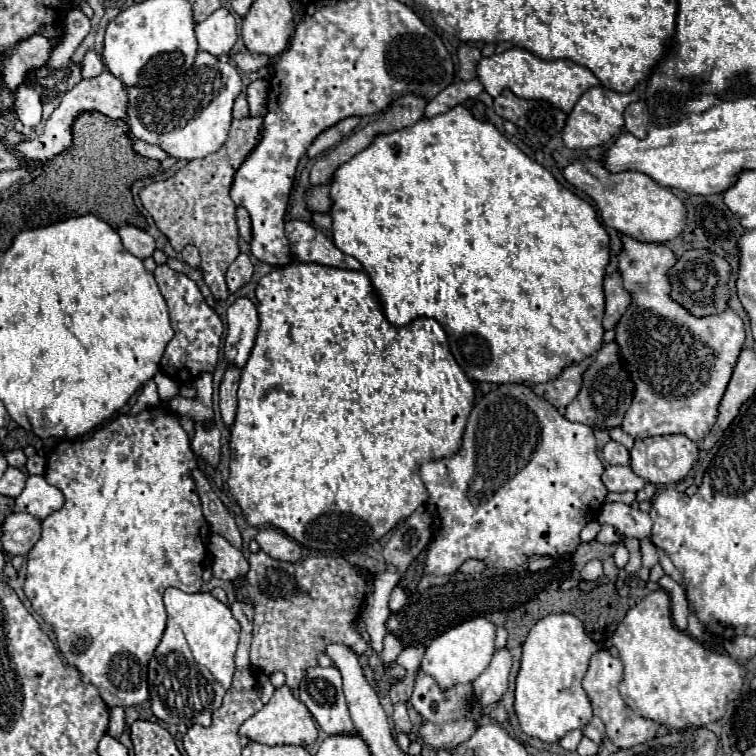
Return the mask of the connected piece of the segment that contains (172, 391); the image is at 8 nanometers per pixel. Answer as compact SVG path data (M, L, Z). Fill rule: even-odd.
M159 371L153 379L155 379L155 383L157 383L157 391L159 391L159 397L161 397L163 401L179 395L179 385L177 385L171 377L167 377L165 373Z

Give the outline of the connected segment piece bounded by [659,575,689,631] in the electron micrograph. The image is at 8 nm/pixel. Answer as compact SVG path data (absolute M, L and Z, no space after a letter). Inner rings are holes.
M663 575L661 579L659 579L659 585L661 585L661 589L667 589L669 591L669 595L671 595L671 603L673 603L673 619L675 619L675 625L679 627L679 629L687 629L687 613L689 613L689 609L687 609L687 597L685 597L685 589L679 585L679 583L675 583L669 575Z

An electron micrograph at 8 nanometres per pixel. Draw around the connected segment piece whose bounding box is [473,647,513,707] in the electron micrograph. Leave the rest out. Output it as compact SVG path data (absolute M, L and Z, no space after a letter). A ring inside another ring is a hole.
M507 647L497 649L489 667L473 681L473 689L481 697L481 703L485 707L497 703L503 697L503 693L507 691L511 665L513 665L513 657L511 657L509 649Z

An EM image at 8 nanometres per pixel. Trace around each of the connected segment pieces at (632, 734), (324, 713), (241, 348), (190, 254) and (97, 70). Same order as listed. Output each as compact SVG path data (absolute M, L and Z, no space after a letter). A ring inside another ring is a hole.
M599 649L593 657L591 657L591 663L589 663L589 669L585 673L585 679L583 679L583 689L591 701L591 707L593 707L593 715L599 717L603 723L605 723L605 729L607 729L607 739L619 747L619 749L629 749L633 745L639 745L639 743L647 743L651 739L655 739L659 735L659 723L651 721L651 719L643 719L641 715L637 715L635 711L631 711L623 697L619 695L619 683L623 681L623 663L619 657L611 655L609 649Z
M307 667L297 695L327 735L353 733L355 727L343 697L341 675L335 667Z
M239 297L229 309L227 309L227 337L225 337L225 365L235 363L235 367L243 369L251 349L255 345L255 335L259 329L259 317L255 305Z
M187 245L185 249L183 249L183 261L187 263L187 265L191 265L191 267L199 267L199 251L197 251L197 247L195 245Z
M87 51L79 65L81 65L81 77L83 79L93 79L95 75L101 75L105 71L105 65L95 51Z

